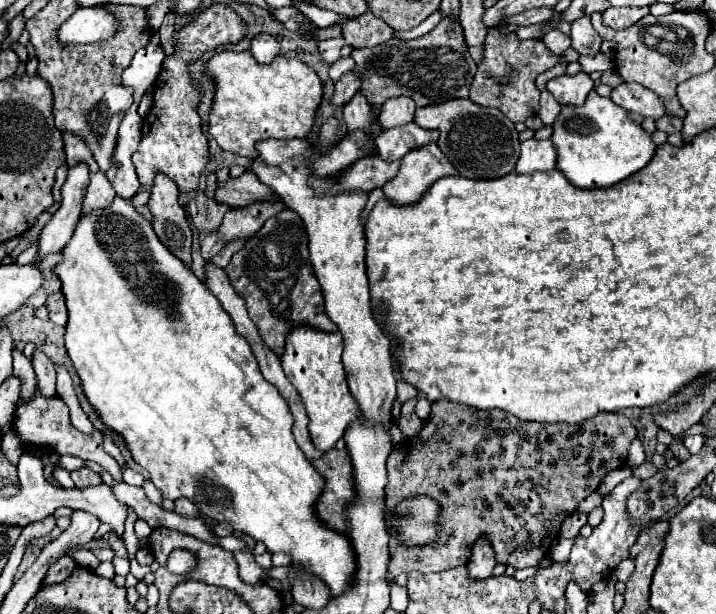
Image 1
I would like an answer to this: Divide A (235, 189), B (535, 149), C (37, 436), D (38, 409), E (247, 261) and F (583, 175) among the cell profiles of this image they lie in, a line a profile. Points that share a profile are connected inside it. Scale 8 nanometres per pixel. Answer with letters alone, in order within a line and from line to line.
A
B
C D
E
F

